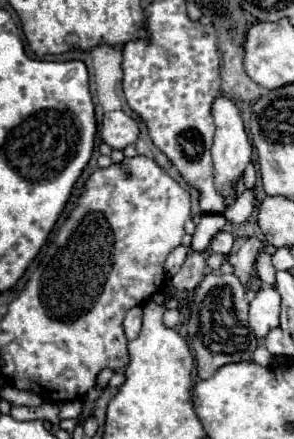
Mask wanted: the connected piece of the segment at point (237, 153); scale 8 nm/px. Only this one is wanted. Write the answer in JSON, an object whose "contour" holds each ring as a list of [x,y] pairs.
{"contour":[[[223,94],[217,96],[215,102],[213,102],[213,108],[211,108],[211,114],[213,114],[215,126],[217,126],[213,148],[211,148],[213,164],[215,164],[215,184],[217,184],[217,188],[223,194],[231,194],[233,182],[243,174],[245,166],[251,162],[253,148],[251,148],[251,142],[249,142],[249,138],[245,134],[245,126],[243,126],[243,118],[241,118],[239,106],[233,100],[229,100]]]}

